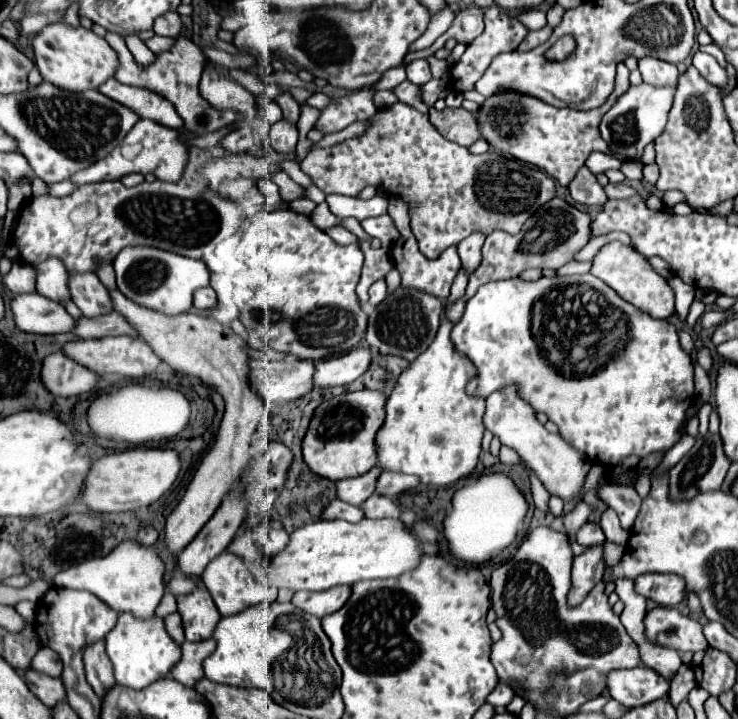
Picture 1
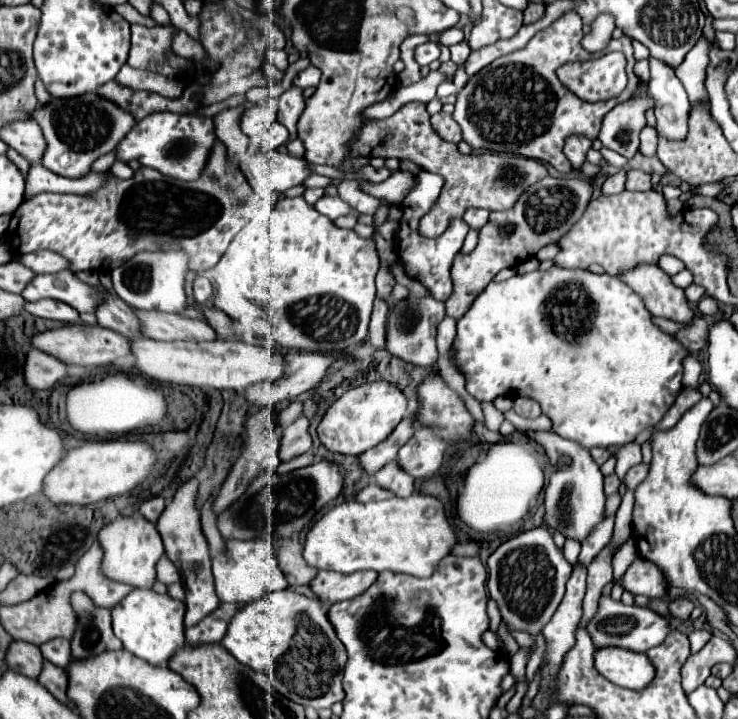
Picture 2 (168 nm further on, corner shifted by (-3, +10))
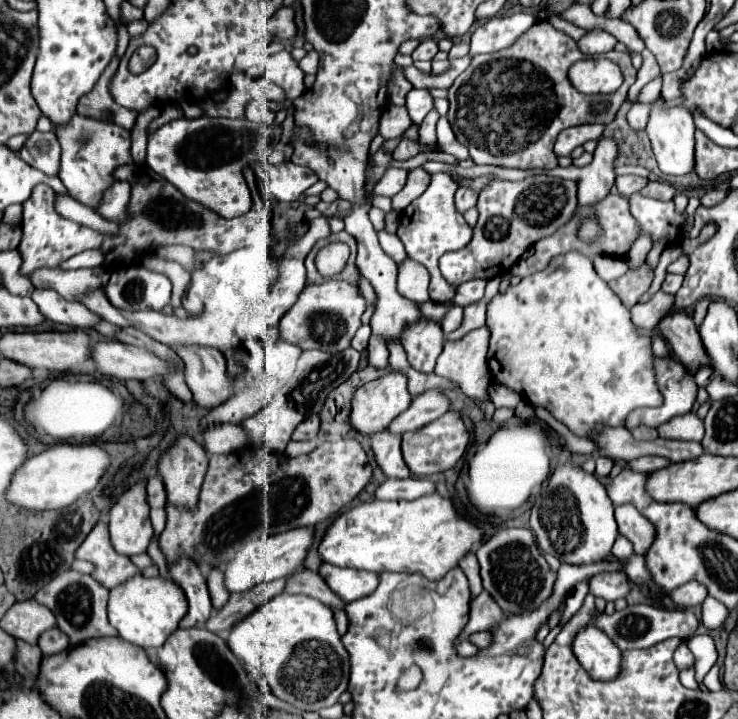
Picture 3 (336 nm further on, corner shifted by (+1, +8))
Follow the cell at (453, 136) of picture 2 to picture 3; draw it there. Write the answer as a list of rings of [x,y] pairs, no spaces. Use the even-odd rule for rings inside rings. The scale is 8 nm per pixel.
[[[402,139],[400,143],[398,143],[398,147],[394,149],[394,159],[396,161],[404,161],[404,159],[410,159],[410,157],[414,157],[416,153],[420,153],[422,151],[422,147],[424,145],[420,145],[418,141],[410,141],[410,139]]]

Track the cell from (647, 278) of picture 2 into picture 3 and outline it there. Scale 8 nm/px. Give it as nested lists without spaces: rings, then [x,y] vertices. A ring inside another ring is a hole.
[[[670,311],[660,325],[660,335],[668,341],[672,353],[686,365],[690,375],[696,375],[702,367],[710,367],[710,357],[702,347],[698,329],[690,315],[684,311]]]

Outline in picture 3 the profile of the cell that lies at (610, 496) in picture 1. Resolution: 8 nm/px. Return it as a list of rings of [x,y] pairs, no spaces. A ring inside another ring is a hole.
[[[638,457],[634,461],[630,461],[630,469],[634,471],[640,471],[640,473],[650,473],[650,471],[656,471],[656,469],[662,469],[670,463],[670,459],[662,459],[662,457]]]

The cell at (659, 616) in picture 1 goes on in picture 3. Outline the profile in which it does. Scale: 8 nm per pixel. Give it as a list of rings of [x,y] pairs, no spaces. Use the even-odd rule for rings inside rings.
[[[690,581],[690,583],[674,589],[670,593],[670,597],[678,607],[694,607],[694,605],[702,605],[702,601],[708,597],[708,591],[706,591],[706,587],[702,587],[702,583]]]

